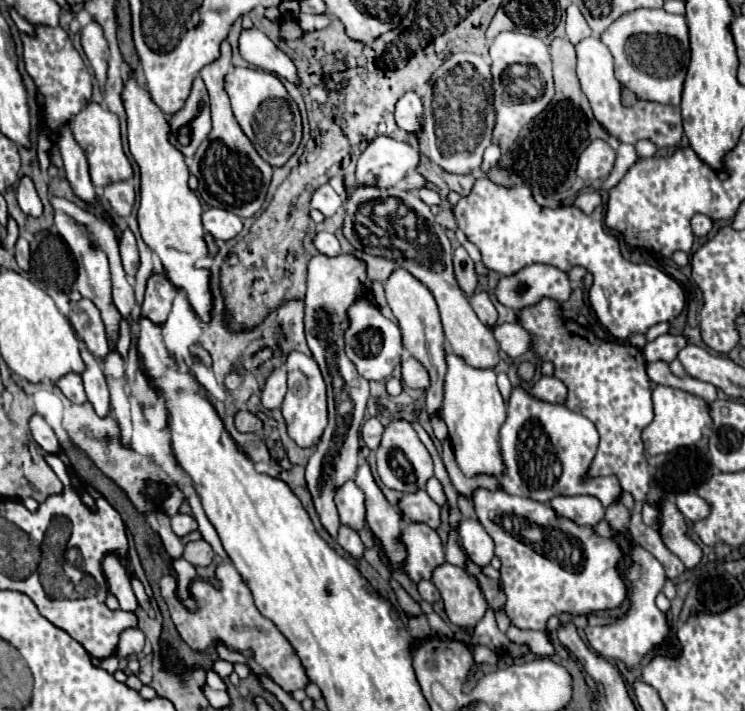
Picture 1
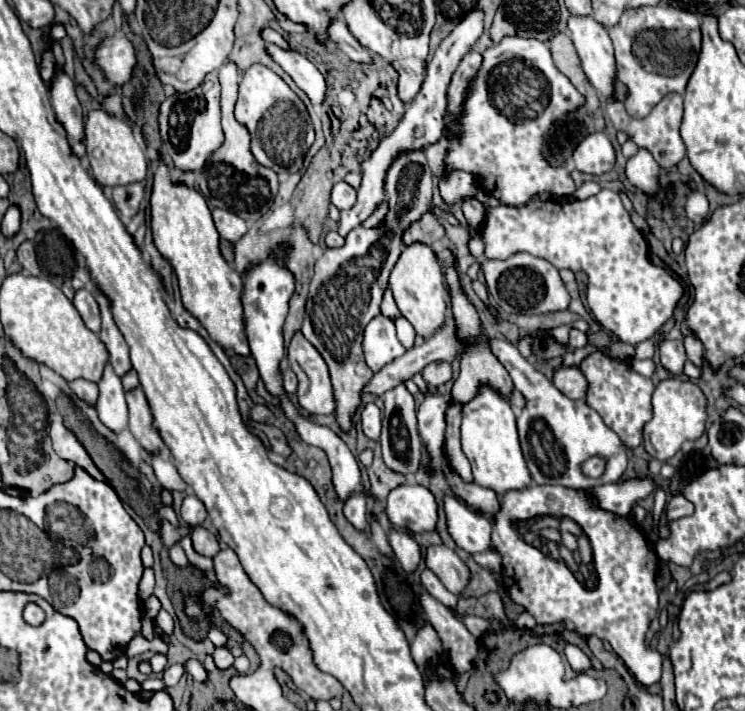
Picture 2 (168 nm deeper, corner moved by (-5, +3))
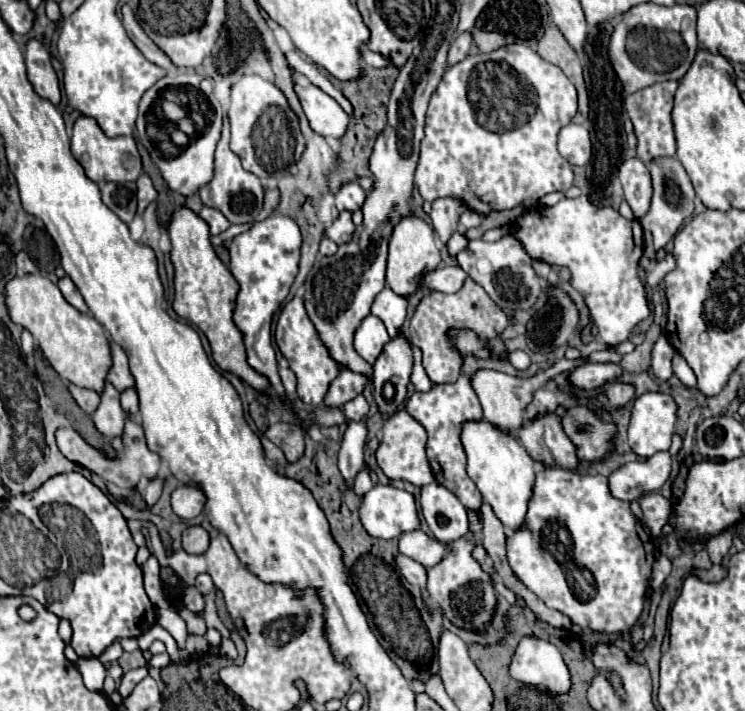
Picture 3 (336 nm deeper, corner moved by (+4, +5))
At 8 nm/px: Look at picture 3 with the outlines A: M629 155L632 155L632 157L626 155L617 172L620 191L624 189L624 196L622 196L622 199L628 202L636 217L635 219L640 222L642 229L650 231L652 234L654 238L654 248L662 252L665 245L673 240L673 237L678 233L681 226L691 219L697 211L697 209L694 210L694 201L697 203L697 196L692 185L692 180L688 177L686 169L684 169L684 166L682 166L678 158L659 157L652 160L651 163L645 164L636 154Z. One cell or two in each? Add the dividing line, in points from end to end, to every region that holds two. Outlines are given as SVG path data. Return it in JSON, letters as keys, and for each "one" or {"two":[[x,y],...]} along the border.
{"A":{"two":[[647,164],[648,173],[651,177],[652,193],[648,210],[638,219]]}}

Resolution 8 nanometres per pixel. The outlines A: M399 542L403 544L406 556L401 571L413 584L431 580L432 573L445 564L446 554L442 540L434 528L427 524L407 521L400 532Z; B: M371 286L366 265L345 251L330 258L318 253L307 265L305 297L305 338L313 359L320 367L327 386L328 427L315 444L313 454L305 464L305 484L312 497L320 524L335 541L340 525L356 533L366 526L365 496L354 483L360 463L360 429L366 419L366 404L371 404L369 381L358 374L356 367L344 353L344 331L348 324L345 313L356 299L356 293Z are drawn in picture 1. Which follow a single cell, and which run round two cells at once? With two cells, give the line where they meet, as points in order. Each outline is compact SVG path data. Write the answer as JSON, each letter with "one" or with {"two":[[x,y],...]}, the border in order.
{"A":"one","B":{"two":[[352,479],[350,478],[344,483],[335,492],[333,498],[341,524]]}}

